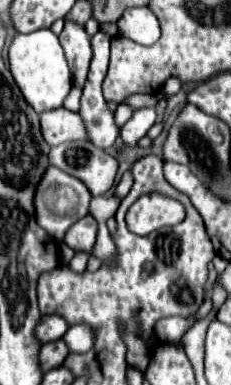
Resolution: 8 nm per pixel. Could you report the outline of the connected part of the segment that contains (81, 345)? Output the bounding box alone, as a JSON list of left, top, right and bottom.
[63,324,95,354]

